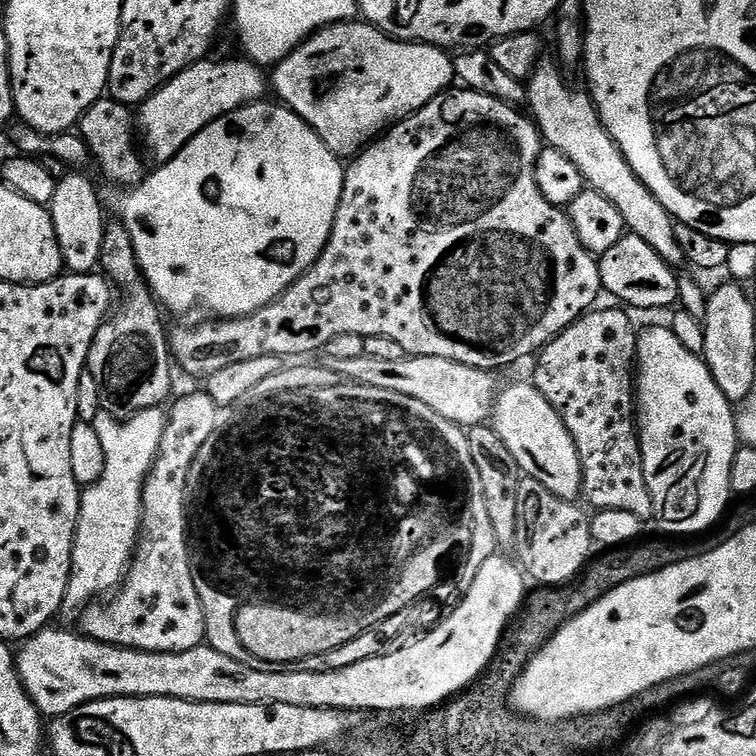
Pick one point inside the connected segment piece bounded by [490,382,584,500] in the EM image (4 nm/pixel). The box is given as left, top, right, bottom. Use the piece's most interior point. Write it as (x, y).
(533, 431)

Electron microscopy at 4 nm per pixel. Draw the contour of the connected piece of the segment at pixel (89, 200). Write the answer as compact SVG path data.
M72 170L67 174L61 175L56 181L54 198L50 205L54 230L58 238L58 246L62 250L65 269L72 274L92 274L100 268L100 254L102 252L102 242L106 231L104 224L104 208L100 205L100 196L96 193L96 188L84 176L79 176L79 171Z

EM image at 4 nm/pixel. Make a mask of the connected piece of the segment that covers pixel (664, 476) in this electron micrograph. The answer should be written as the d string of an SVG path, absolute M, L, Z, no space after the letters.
M671 327L648 328L639 333L636 338L636 367L638 369L638 379L634 384L636 394L636 407L638 409L638 431L640 433L640 449L642 450L642 462L644 463L644 473L646 474L646 486L650 486L650 498L652 499L652 510L655 523L660 523L660 528L664 532L669 532L672 536L692 536L695 532L704 532L720 515L724 512L724 507L728 504L728 496L733 495L730 486L730 466L734 462L734 454L738 447L738 437L736 430L737 413L733 410L733 401L727 400L718 390L718 386L712 377L712 371L697 353L686 350L682 342L672 332Z

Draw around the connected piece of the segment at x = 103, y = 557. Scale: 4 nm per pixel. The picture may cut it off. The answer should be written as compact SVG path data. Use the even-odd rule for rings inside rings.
M163 407L142 410L129 420L116 420L109 412L100 410L90 421L98 434L98 442L102 442L106 466L100 480L87 485L80 497L76 541L72 543L72 573L64 595L65 613L79 613L95 601L92 600L95 596L107 597L123 584L142 531L140 491L144 488L144 480L158 454L162 430L166 430L167 421Z

